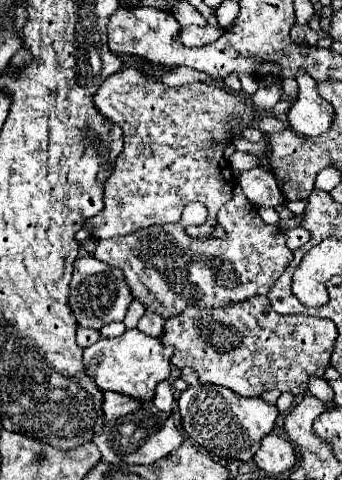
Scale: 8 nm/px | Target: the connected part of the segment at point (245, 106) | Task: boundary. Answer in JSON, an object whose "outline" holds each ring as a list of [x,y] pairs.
{"outline":[[[121,69],[103,81],[103,85],[93,95],[93,105],[105,119],[121,127],[125,143],[121,155],[111,167],[111,175],[105,181],[103,211],[83,221],[83,227],[91,231],[91,237],[109,239],[117,235],[129,235],[149,225],[177,223],[181,219],[183,207],[189,201],[201,201],[207,207],[207,221],[203,225],[189,227],[191,237],[211,237],[211,227],[217,223],[217,211],[231,199],[235,185],[231,167],[223,159],[223,145],[227,145],[231,139],[227,117],[241,115],[243,121],[253,119],[251,101],[243,93],[229,93],[205,83],[167,87],[159,81],[147,81],[137,69]]]}

